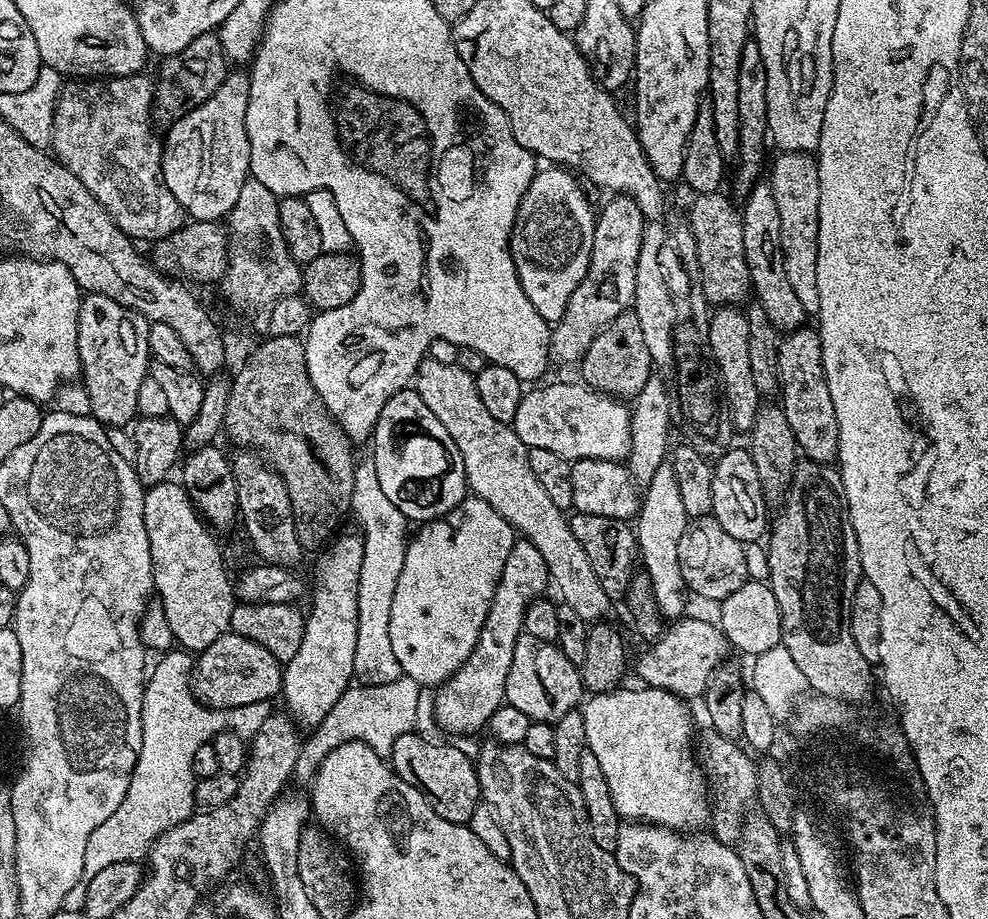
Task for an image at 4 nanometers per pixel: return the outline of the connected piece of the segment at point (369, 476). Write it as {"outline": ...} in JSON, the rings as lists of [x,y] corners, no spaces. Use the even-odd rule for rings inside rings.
{"outline":[[[370,458],[359,461],[354,470],[354,494],[352,495],[351,515],[356,515],[359,531],[363,533],[365,549],[363,551],[361,576],[357,582],[357,646],[354,651],[353,674],[360,684],[380,686],[392,682],[402,675],[398,666],[398,658],[394,658],[394,649],[390,647],[390,605],[394,602],[394,590],[398,590],[398,574],[402,574],[402,566],[406,562],[406,550],[410,539],[410,522],[386,498],[382,486],[378,483],[378,474],[374,462]]]}

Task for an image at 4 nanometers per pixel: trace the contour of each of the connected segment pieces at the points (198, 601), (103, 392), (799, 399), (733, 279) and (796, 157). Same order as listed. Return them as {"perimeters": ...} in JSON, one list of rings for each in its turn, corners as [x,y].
{"perimeters":[[[[165,480],[145,489],[143,522],[150,543],[152,585],[157,597],[160,596],[158,603],[166,614],[177,645],[185,651],[198,654],[222,633],[229,631],[230,615],[236,603],[234,584],[230,576],[228,580],[222,552],[211,529],[194,508],[192,500],[179,481]]],[[[87,293],[78,314],[78,354],[84,388],[88,391],[91,415],[105,426],[133,423],[137,415],[138,390],[150,375],[148,325],[142,314],[106,298],[106,294]]],[[[805,326],[787,333],[780,341],[778,366],[775,371],[778,373],[779,391],[784,394],[782,407],[786,414],[786,422],[790,422],[790,430],[794,430],[797,449],[807,459],[819,464],[832,464],[838,457],[838,414],[834,414],[834,398],[830,398],[830,386],[826,382],[819,331],[815,327]]],[[[723,191],[701,192],[695,197],[692,209],[688,212],[686,223],[692,229],[694,242],[696,243],[696,257],[698,258],[698,291],[712,306],[740,306],[745,303],[744,295],[749,295],[752,283],[750,282],[750,270],[746,266],[746,246],[742,246],[742,222],[740,212],[724,197]]],[[[780,152],[777,160],[772,164],[772,177],[770,183],[774,190],[774,202],[778,202],[778,222],[782,222],[782,258],[786,262],[786,278],[790,278],[790,286],[794,290],[794,295],[801,300],[805,313],[819,313],[818,306],[818,202],[820,201],[820,183],[818,182],[818,166],[815,155],[807,152]]]]}

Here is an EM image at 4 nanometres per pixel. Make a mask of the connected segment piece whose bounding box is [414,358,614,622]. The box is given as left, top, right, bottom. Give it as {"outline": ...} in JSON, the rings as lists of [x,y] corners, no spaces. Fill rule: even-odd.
{"outline":[[[426,358],[418,366],[414,377],[416,393],[430,406],[434,418],[446,426],[450,438],[454,438],[454,446],[458,446],[458,454],[462,454],[464,473],[468,479],[471,495],[482,498],[482,502],[490,502],[502,518],[523,539],[534,542],[538,546],[542,558],[546,562],[546,570],[551,587],[556,587],[559,599],[570,606],[581,618],[589,622],[600,622],[611,608],[613,600],[606,590],[598,586],[598,577],[590,567],[590,558],[586,558],[586,550],[574,538],[574,530],[568,525],[569,517],[554,502],[550,502],[546,490],[534,478],[534,470],[530,470],[528,447],[518,438],[511,424],[498,422],[486,410],[482,397],[478,395],[476,377],[455,364],[443,364]]]}

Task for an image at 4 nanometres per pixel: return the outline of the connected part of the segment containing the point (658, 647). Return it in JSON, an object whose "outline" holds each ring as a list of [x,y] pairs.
{"outline":[[[691,614],[677,619],[673,624],[676,625],[673,628],[671,625],[657,640],[651,641],[648,649],[637,658],[636,676],[640,679],[637,681],[649,688],[665,688],[681,698],[703,697],[710,678],[725,663],[724,655],[730,652],[728,639],[724,637],[719,623],[712,621],[711,624]]]}

